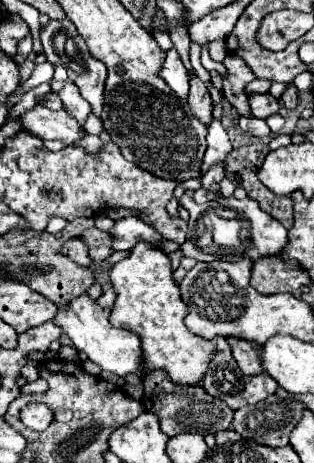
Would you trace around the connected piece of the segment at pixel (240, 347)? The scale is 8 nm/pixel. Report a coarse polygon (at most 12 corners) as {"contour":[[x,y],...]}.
{"contour":[[226,338],[244,374],[262,374],[260,346]]}

